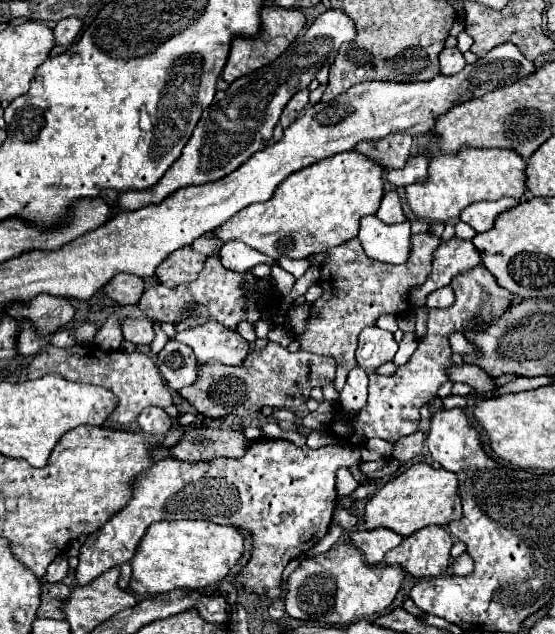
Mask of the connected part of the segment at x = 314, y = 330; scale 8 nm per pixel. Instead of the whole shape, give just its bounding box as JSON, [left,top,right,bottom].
[298,232,440,392]

